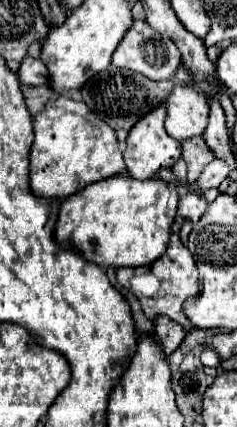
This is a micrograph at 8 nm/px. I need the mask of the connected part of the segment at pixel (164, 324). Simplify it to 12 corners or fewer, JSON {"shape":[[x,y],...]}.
{"shape":[[171,318],[155,320],[155,334],[167,356],[185,338]]}

